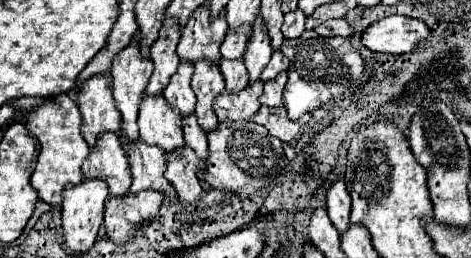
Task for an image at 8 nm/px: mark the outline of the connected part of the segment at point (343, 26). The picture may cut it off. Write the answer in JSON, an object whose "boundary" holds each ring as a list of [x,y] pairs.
{"boundary":[[[345,18],[325,20],[325,24],[319,24],[319,26],[315,28],[315,32],[321,34],[321,36],[343,36],[343,38],[347,38],[347,36],[353,34],[353,30],[349,28],[349,24],[347,24]]]}

